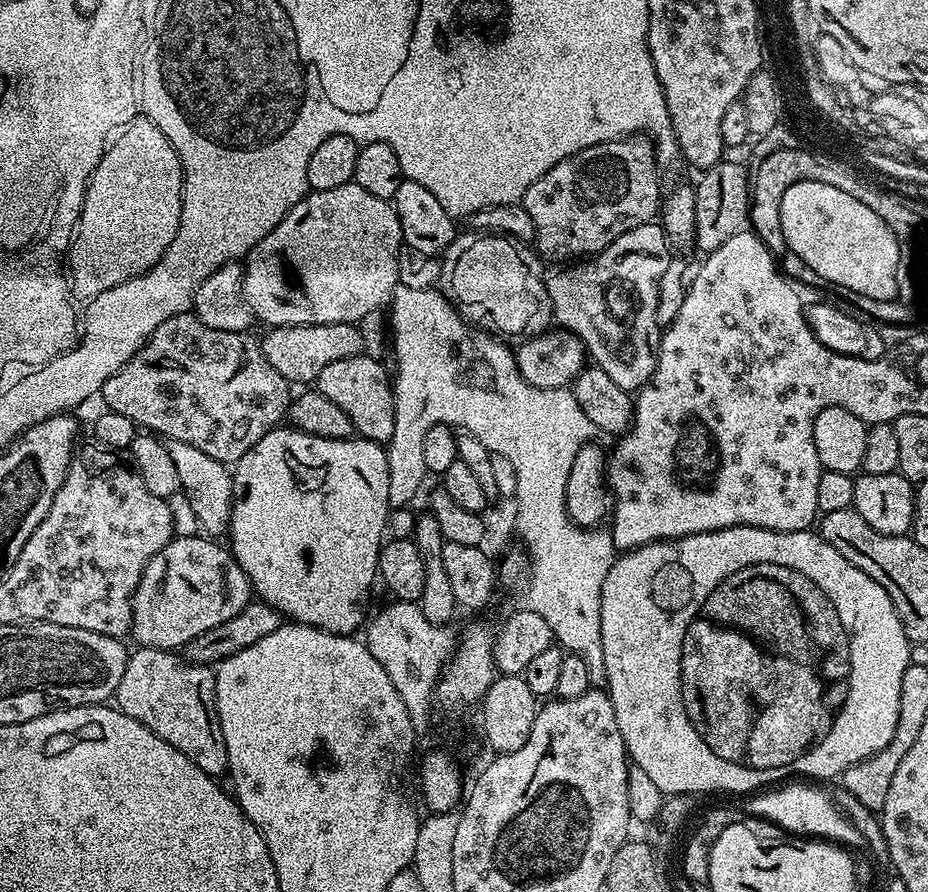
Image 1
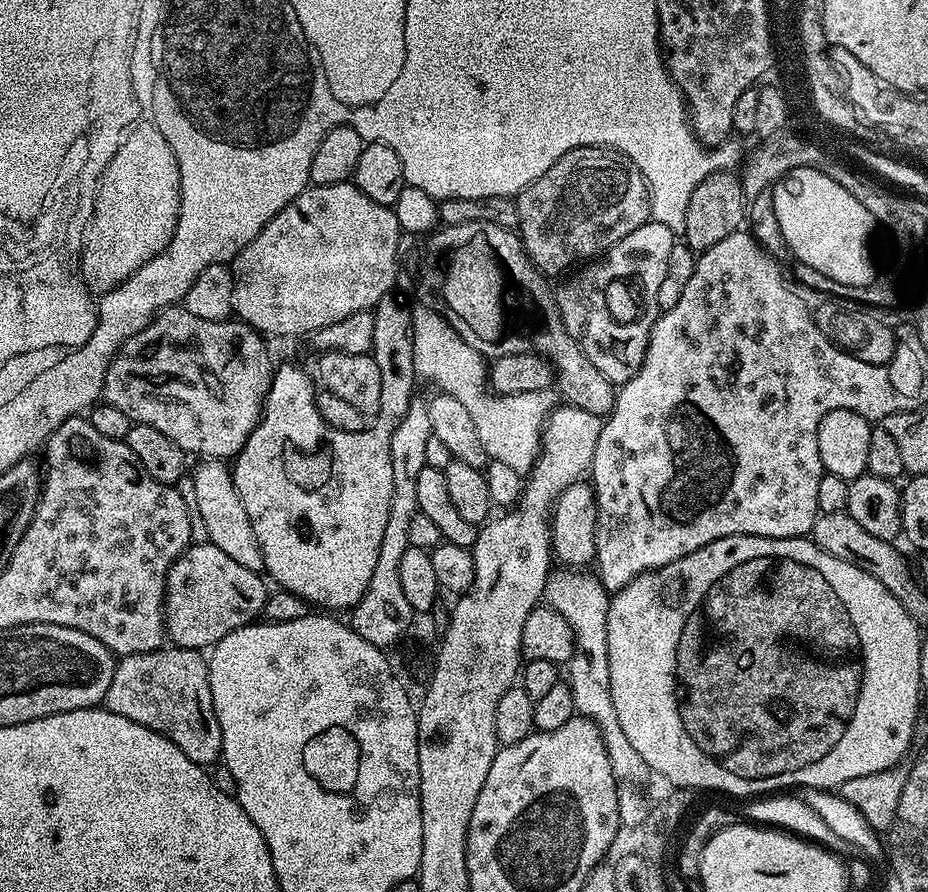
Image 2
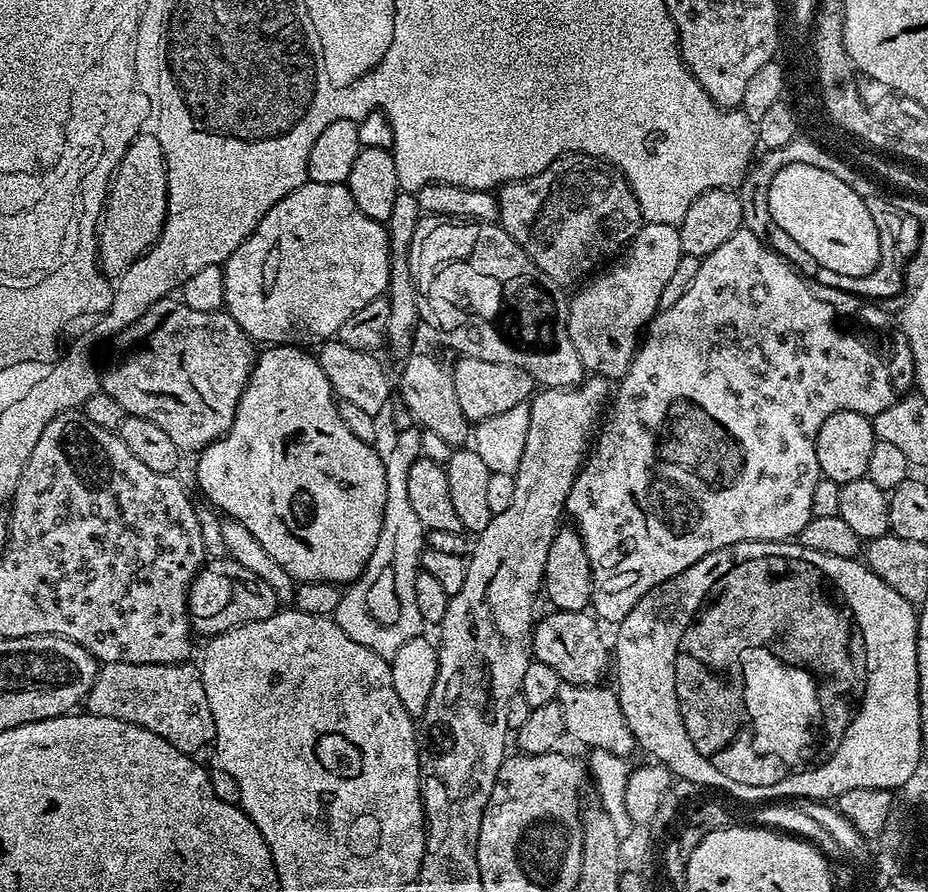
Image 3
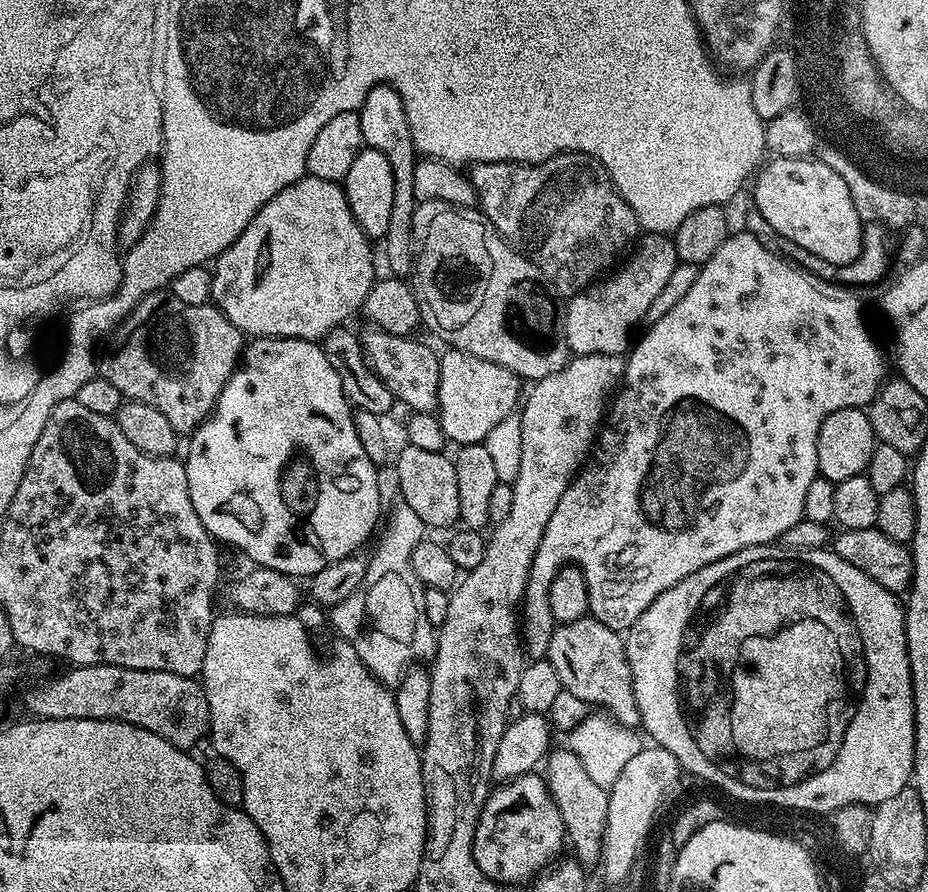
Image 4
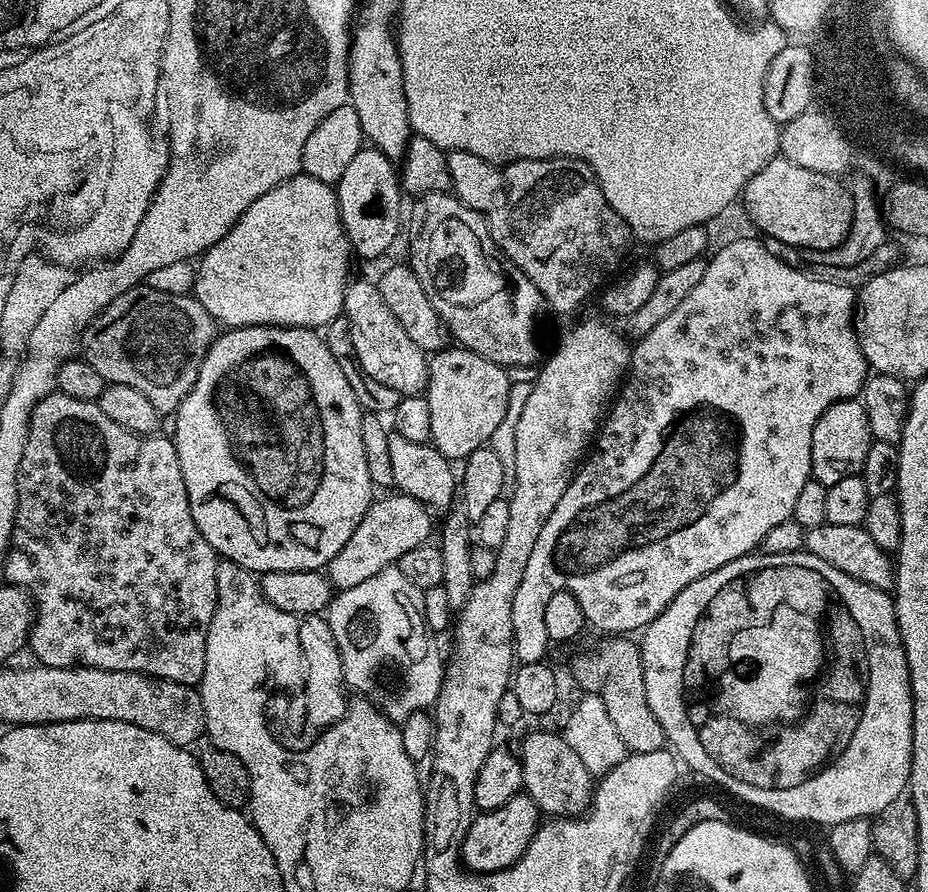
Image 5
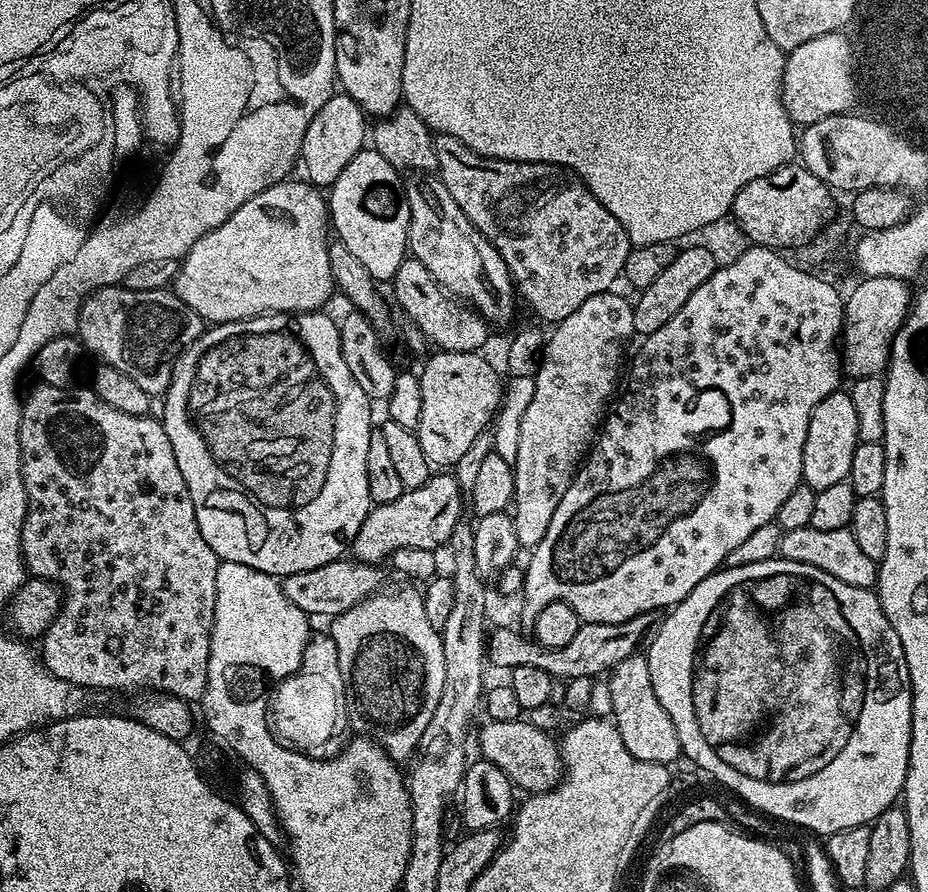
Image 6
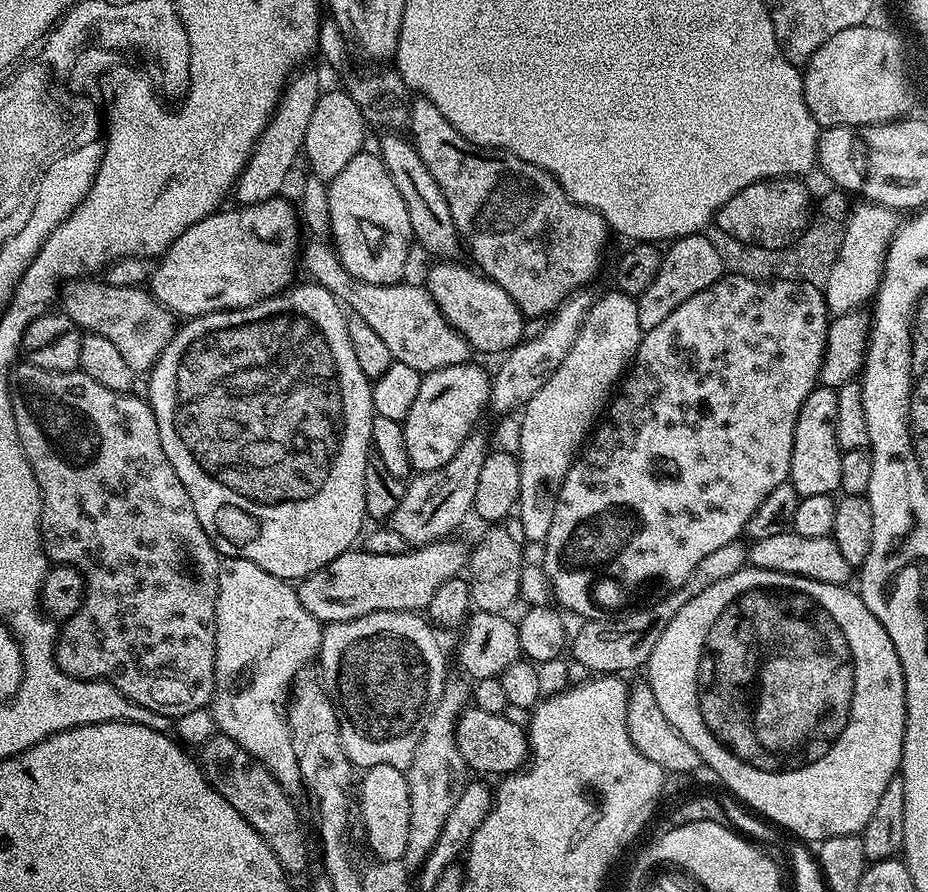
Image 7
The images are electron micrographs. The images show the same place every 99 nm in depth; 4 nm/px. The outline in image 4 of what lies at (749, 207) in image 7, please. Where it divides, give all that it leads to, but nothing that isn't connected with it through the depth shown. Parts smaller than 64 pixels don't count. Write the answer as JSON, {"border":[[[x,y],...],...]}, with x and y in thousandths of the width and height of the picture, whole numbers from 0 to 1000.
{"border":[[[884,177],[829,178],[813,197],[815,234],[839,262],[842,270],[852,274],[853,270],[860,269],[862,274],[866,274],[867,278],[883,283],[885,287],[892,288],[892,291],[917,291],[918,287],[932,281],[932,252],[927,247],[925,237],[920,233],[915,210],[908,203],[909,196],[908,192],[900,193],[894,186],[890,186]]]}

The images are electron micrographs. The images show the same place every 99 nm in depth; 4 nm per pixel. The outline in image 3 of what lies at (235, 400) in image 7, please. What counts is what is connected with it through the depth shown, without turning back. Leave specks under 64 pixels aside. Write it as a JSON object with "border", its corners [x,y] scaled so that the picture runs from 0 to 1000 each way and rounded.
{"border":[[[313,386],[289,388],[283,393],[281,399],[279,396],[275,400],[272,418],[267,420],[267,432],[263,434],[248,482],[236,493],[223,498],[220,506],[210,512],[211,543],[220,550],[219,559],[228,570],[239,572],[242,580],[253,581],[274,599],[287,620],[291,621],[305,639],[310,640],[319,652],[374,657],[392,641],[392,636],[399,630],[399,621],[403,621],[403,612],[407,612],[407,599],[412,594],[412,581],[416,567],[414,511],[405,508],[406,503],[402,499],[390,496],[385,489],[377,487],[377,478],[369,473],[369,464],[364,464],[362,459],[364,448],[356,433],[356,424],[351,424],[344,402],[337,396],[336,399],[332,396],[335,393]]]}

